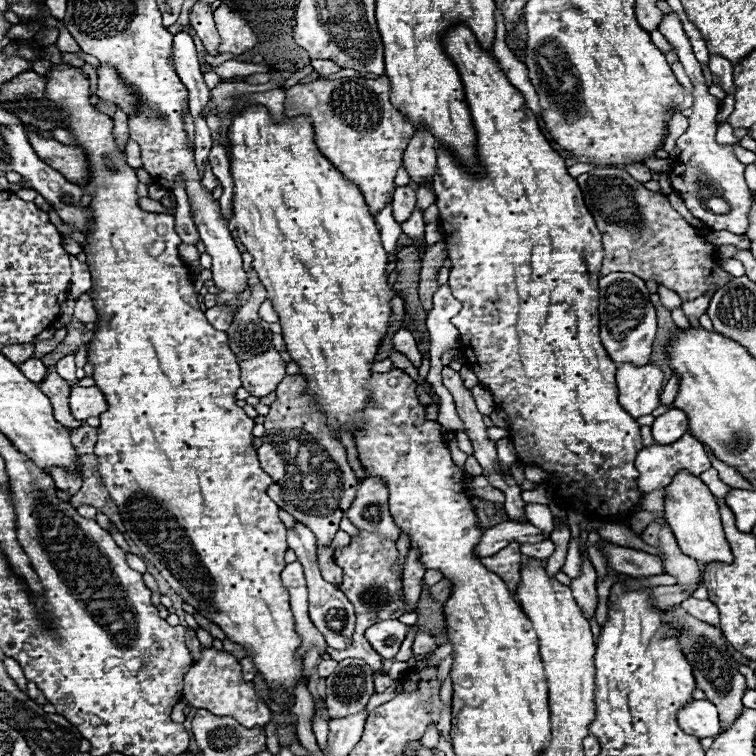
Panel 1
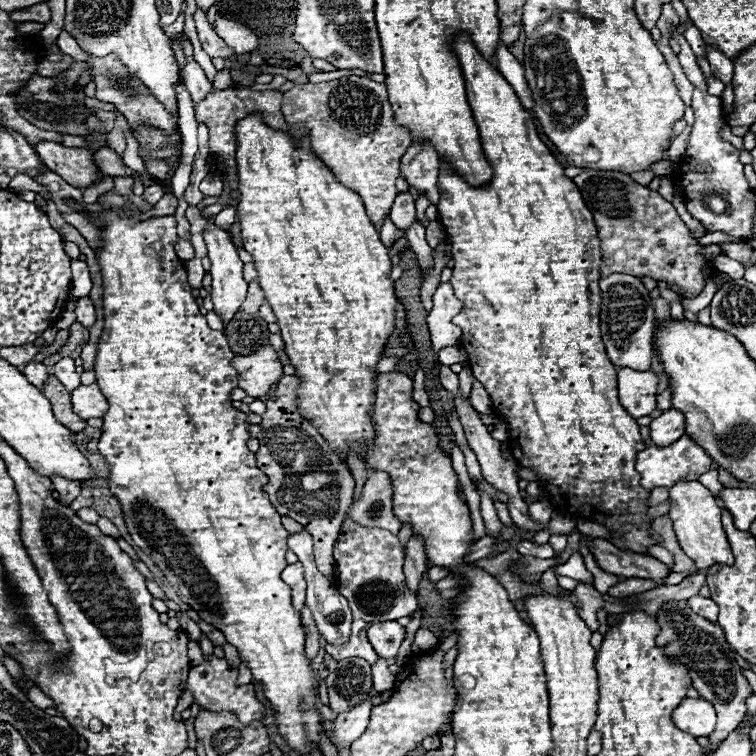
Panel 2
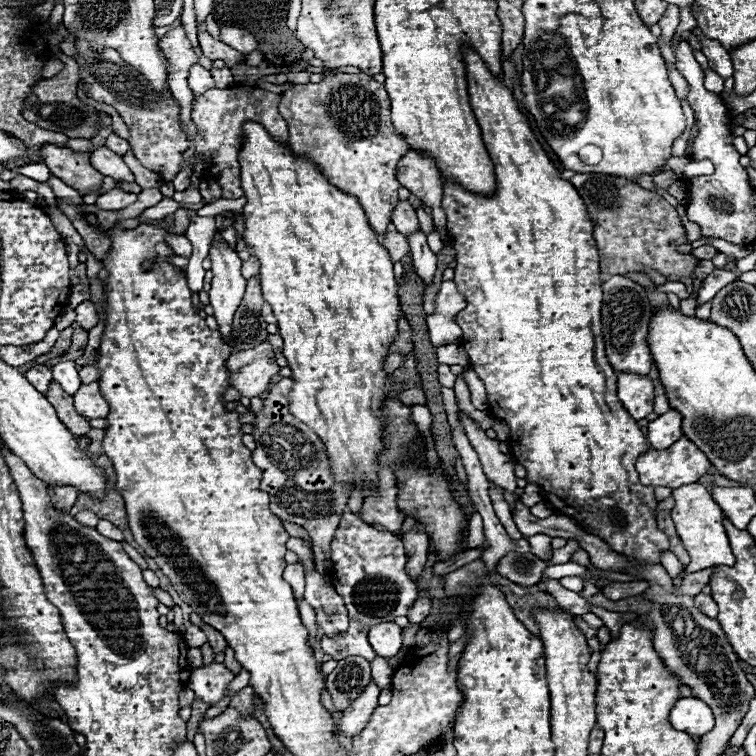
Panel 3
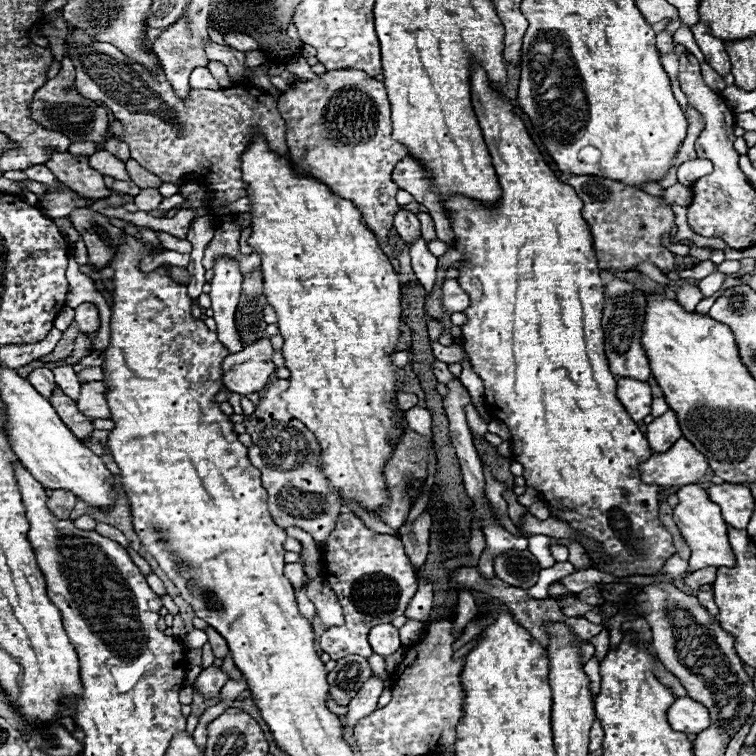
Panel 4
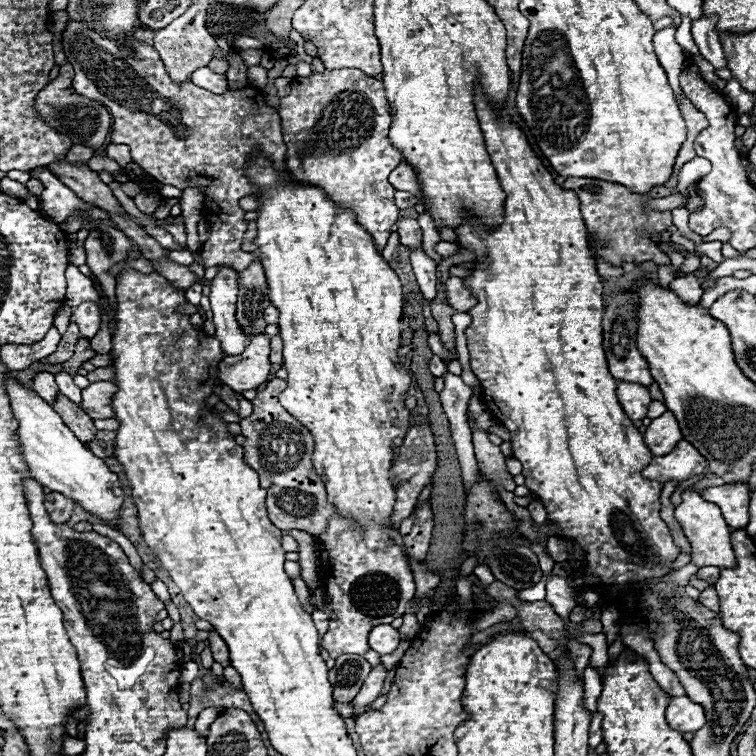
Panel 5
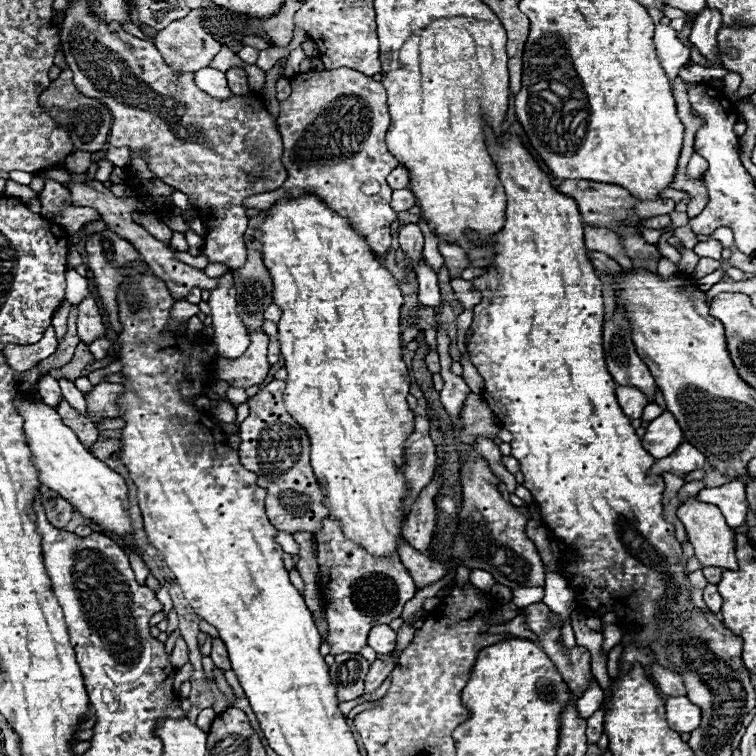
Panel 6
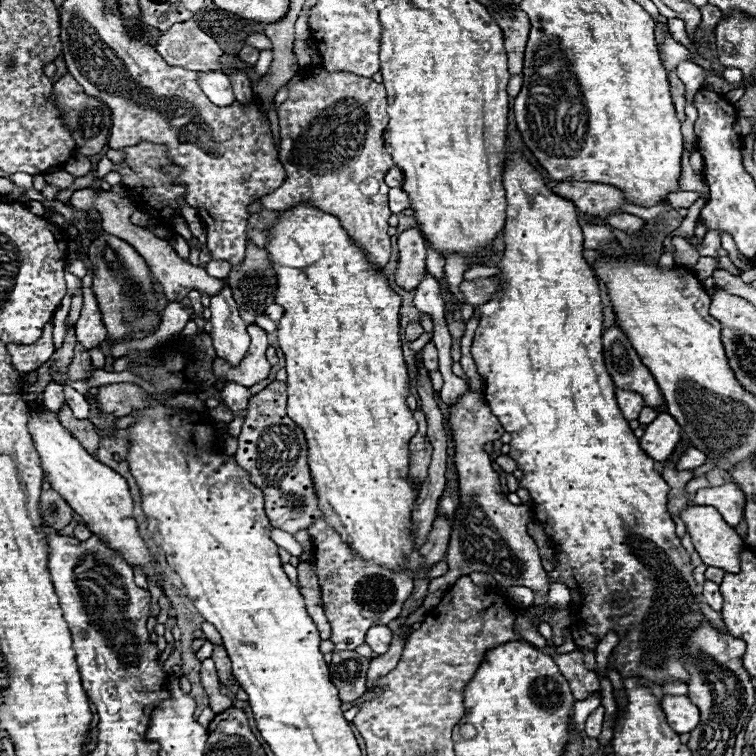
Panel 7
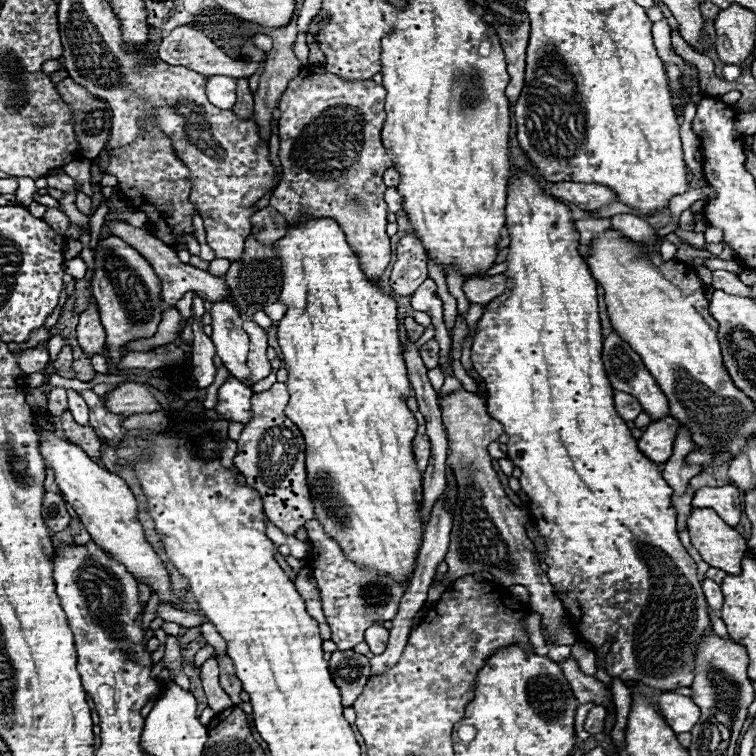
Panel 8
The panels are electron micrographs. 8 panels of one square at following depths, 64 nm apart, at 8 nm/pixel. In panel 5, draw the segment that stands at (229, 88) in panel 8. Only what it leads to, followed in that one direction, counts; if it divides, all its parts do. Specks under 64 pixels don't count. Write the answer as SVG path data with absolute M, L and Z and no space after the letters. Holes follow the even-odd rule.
M198 68L194 74L192 74L192 82L208 92L214 92L214 94L224 94L228 90L228 84L226 84L226 76L224 74L216 74L212 72L210 68Z

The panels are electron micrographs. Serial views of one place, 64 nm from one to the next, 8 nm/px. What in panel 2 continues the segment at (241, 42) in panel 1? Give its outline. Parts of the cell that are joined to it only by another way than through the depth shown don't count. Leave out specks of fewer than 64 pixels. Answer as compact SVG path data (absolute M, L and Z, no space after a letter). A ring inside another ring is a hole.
M216 16L216 32L226 42L228 48L232 48L236 54L246 54L256 50L258 38L250 32L250 28L242 26L240 22L228 20L226 16Z

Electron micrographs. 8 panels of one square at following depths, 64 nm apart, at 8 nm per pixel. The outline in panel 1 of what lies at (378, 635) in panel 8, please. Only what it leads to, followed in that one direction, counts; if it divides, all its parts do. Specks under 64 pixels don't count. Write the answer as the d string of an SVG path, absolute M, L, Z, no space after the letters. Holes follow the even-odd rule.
M382 620L366 630L366 638L384 660L390 660L396 656L402 640L406 638L406 626L398 620Z

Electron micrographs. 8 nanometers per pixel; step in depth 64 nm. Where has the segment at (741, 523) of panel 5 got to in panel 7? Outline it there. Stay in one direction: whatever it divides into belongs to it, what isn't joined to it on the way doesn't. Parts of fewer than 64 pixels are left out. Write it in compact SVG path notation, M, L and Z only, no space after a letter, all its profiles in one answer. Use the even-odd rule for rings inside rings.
M730 482L730 484L716 486L716 488L698 490L692 504L714 506L730 526L736 526L742 520L744 500L746 500L744 492L738 488L738 484Z

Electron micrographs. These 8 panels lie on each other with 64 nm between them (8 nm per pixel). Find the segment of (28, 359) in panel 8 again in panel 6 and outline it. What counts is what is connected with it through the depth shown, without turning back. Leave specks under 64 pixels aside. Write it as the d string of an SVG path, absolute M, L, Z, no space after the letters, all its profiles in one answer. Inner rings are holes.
M50 326L50 328L46 328L46 332L38 344L6 344L4 356L16 372L26 372L26 370L34 368L36 364L40 364L44 358L52 356L56 352L56 346L58 346L58 342L54 336L54 328Z

